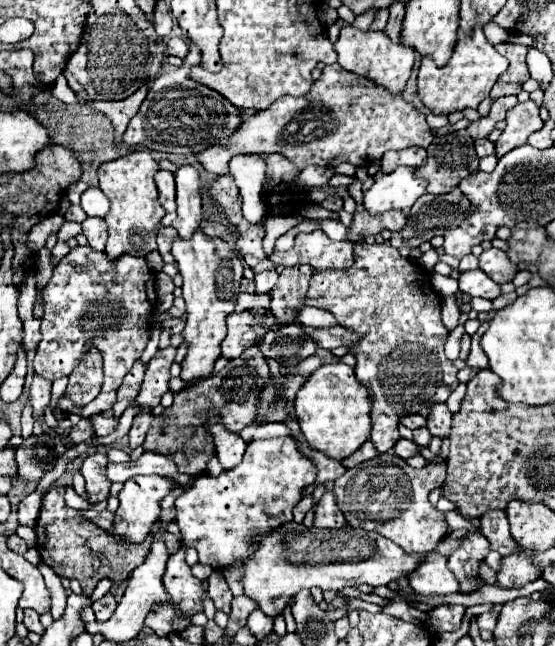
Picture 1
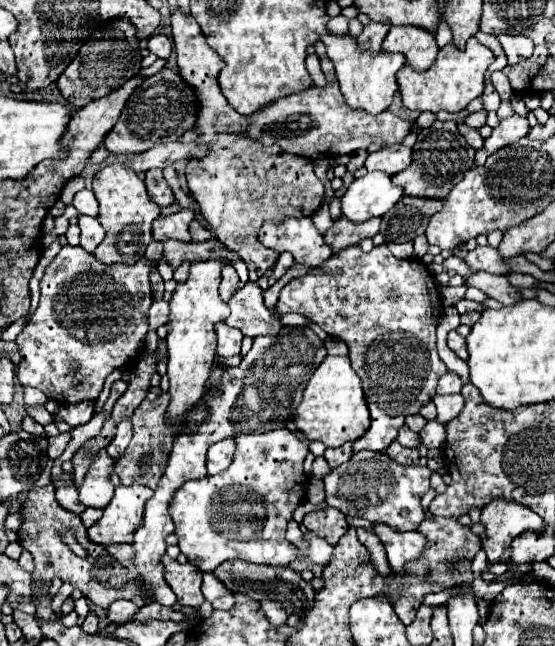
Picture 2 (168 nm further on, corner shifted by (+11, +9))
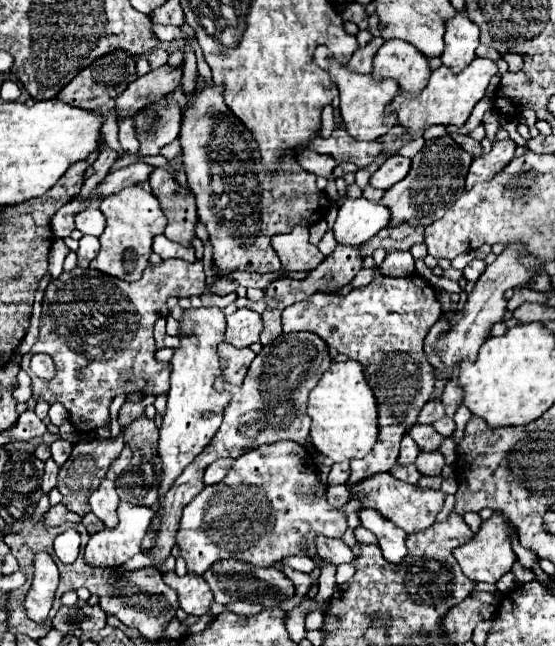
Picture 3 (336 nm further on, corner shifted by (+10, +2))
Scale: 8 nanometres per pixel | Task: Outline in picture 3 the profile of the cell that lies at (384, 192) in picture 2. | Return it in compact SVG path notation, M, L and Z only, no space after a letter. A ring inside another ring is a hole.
M346 199L338 209L338 219L334 223L334 239L340 245L358 247L374 237L380 229L390 223L390 209L382 203L360 199Z

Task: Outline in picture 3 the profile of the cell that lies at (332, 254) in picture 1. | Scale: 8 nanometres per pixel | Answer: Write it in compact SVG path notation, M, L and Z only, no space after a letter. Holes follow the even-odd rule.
M302 225L294 227L288 235L274 237L272 249L278 253L286 271L312 271L324 261L318 247L308 241L308 227Z

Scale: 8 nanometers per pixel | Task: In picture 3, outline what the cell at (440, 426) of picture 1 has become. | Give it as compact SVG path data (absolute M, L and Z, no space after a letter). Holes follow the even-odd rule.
M420 453L414 465L416 465L416 469L420 471L420 475L436 477L436 475L442 473L444 457L442 457L442 453Z

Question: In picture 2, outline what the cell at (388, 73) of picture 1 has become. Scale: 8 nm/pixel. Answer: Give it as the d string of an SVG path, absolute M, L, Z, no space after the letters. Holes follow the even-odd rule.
M323 34L321 42L327 46L327 56L335 64L335 74L349 106L363 108L369 114L379 114L381 110L387 110L397 90L395 74L405 64L405 56L397 52L385 52L385 50L379 50L375 54L371 50L363 50L357 44L357 38L351 34L345 34L345 36Z

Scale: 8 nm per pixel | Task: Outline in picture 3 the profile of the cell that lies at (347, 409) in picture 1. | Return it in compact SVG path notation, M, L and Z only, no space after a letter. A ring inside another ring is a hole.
M332 361L328 371L308 395L308 415L312 419L310 437L314 447L334 461L362 459L370 453L378 437L378 403L366 381L366 369L358 361Z

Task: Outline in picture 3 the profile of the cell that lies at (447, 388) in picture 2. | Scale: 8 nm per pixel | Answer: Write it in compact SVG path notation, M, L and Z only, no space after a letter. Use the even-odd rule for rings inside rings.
M428 401L428 405L420 411L416 425L432 425L434 421L444 417L444 405L442 401Z

